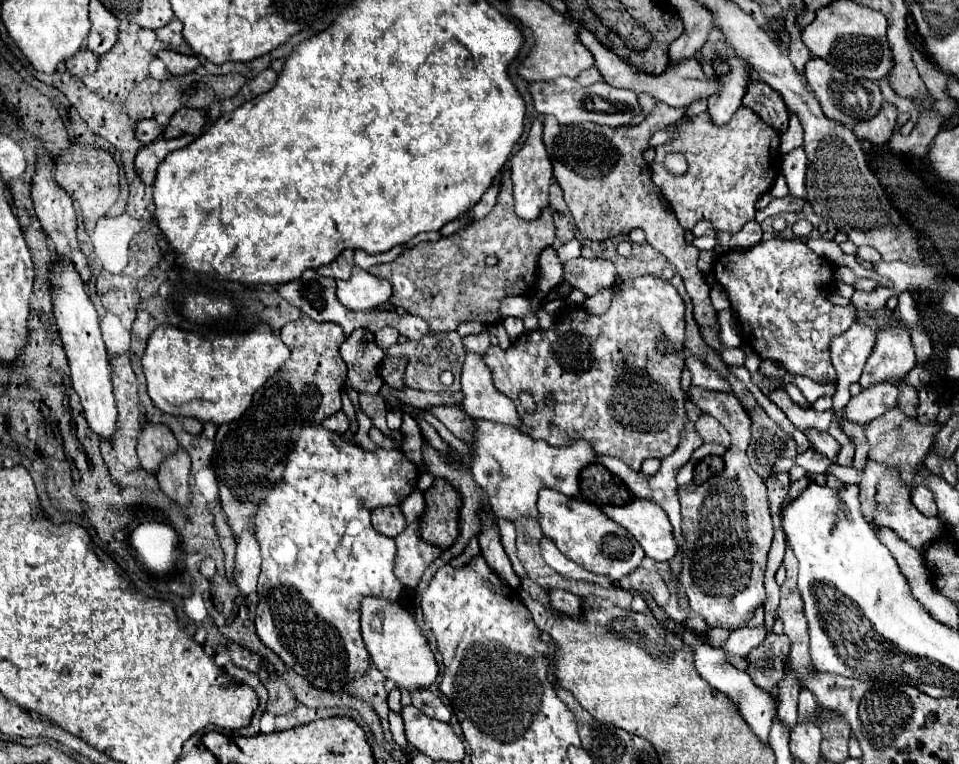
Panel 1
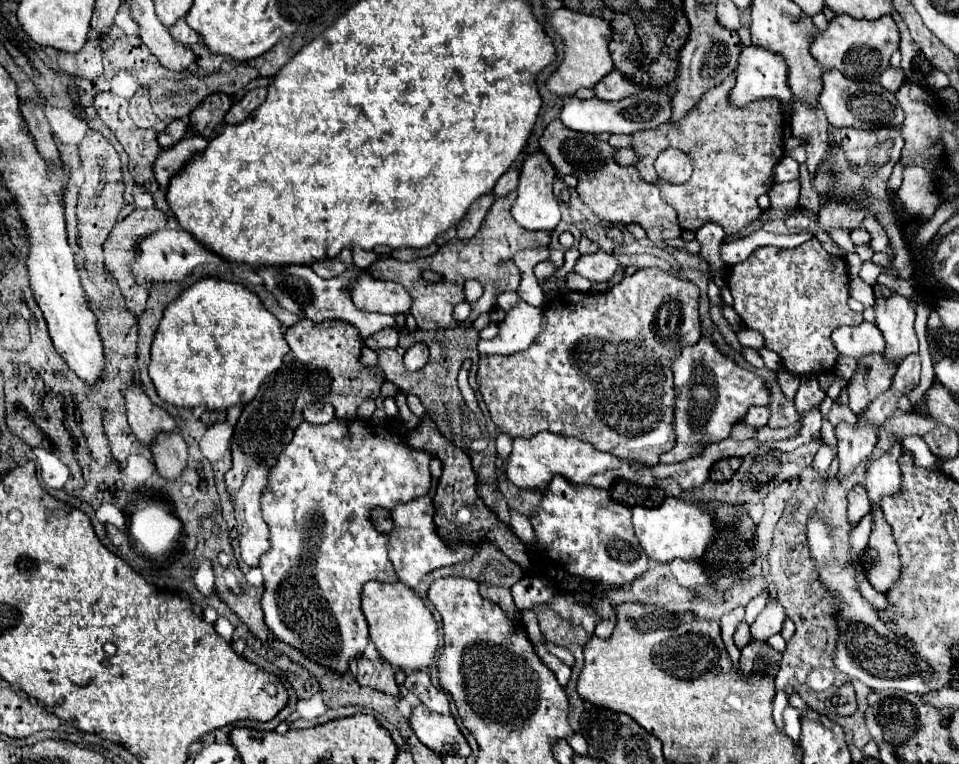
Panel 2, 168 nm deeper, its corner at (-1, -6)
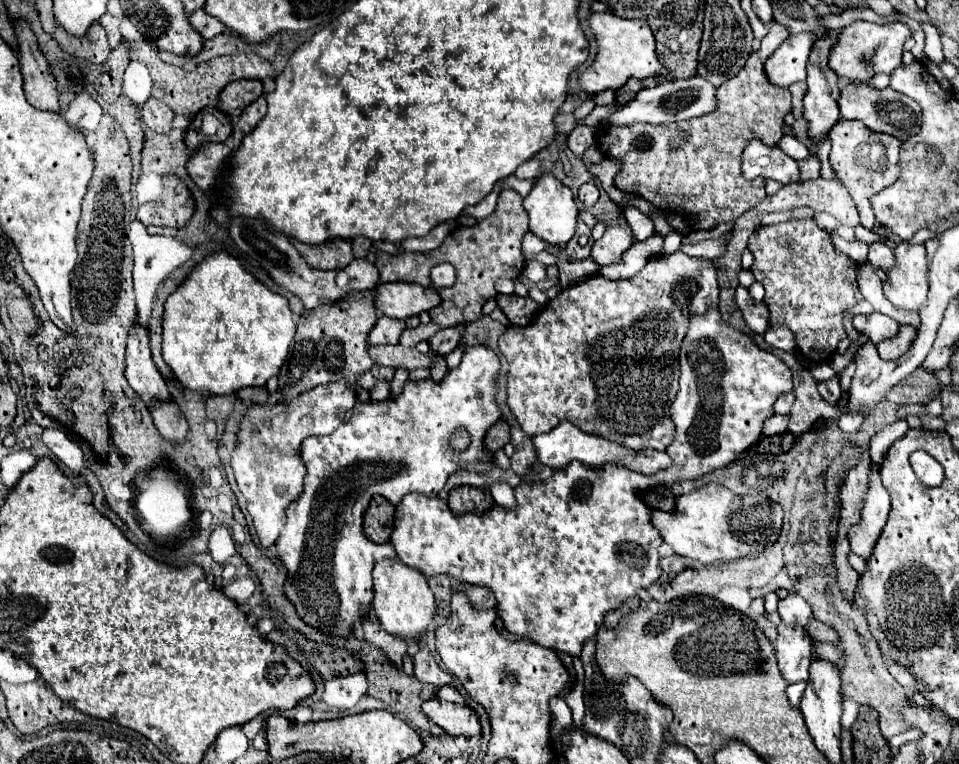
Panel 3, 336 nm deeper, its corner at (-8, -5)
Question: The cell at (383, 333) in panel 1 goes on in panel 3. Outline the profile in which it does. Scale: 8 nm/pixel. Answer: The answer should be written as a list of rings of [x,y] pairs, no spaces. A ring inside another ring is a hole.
[[[380,316],[376,326],[370,330],[368,336],[368,344],[376,346],[376,344],[396,344],[404,332],[406,324],[402,320],[392,320],[386,316]]]

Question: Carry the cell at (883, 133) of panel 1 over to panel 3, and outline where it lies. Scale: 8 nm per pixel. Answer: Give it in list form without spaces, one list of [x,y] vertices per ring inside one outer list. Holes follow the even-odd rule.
[[[836,122],[830,132],[828,138],[832,142],[832,150],[830,150],[830,164],[836,170],[836,176],[842,184],[846,184],[850,196],[856,202],[858,214],[860,214],[860,224],[868,230],[872,230],[872,226],[876,224],[872,206],[870,206],[870,198],[884,190],[886,186],[890,186],[898,176],[900,176],[900,146],[902,142],[890,134],[878,134],[872,132],[868,128],[864,128],[864,124],[860,122]]]

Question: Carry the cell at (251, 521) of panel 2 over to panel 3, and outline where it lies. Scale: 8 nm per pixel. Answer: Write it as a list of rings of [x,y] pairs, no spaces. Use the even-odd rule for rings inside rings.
[[[330,382],[300,394],[288,406],[250,406],[242,428],[240,442],[232,452],[232,468],[240,492],[248,500],[248,514],[252,516],[262,548],[270,548],[282,526],[290,500],[300,496],[306,468],[300,460],[300,442],[308,436],[328,434],[342,422],[348,422],[356,404],[354,386]]]

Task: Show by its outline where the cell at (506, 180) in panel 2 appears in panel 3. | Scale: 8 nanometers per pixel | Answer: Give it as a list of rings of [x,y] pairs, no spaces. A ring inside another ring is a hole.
[[[530,158],[530,160],[526,160],[522,166],[518,166],[518,170],[514,172],[514,176],[516,178],[520,178],[520,180],[534,180],[536,176],[540,174],[540,164],[538,164],[538,160],[536,158]]]

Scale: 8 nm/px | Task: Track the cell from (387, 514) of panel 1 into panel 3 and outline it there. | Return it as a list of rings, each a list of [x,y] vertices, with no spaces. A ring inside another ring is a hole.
[[[374,496],[368,510],[364,512],[364,534],[374,542],[388,542],[394,528],[394,506],[382,498]]]

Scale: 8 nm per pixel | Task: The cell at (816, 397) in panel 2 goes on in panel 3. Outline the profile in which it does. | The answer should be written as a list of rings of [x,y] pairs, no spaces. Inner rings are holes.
[[[820,364],[820,366],[814,366],[812,370],[812,376],[814,376],[814,380],[816,382],[826,382],[826,380],[830,380],[836,372],[834,372],[834,368],[830,366],[830,364]]]

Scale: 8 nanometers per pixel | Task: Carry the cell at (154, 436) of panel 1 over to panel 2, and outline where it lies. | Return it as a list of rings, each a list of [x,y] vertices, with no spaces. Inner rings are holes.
[[[131,383],[125,389],[125,401],[129,425],[143,445],[151,445],[157,433],[171,433],[175,429],[173,417],[165,409],[157,407],[139,383]]]

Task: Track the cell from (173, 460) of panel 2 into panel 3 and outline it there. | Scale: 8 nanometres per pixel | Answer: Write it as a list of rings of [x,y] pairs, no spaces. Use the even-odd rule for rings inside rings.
[[[174,402],[158,404],[156,408],[152,408],[152,418],[164,440],[168,440],[172,444],[182,444],[186,440],[188,422]]]

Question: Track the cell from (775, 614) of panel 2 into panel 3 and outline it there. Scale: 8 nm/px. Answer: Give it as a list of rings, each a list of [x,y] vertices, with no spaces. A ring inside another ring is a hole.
[[[788,594],[784,600],[778,602],[778,614],[784,624],[790,626],[806,626],[810,622],[810,608],[804,598],[796,594]]]

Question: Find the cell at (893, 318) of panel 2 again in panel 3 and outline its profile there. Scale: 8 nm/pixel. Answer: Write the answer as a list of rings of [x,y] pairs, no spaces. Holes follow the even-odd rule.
[[[900,242],[894,248],[896,254],[896,268],[890,270],[886,274],[886,282],[884,282],[884,294],[886,298],[900,310],[908,310],[908,312],[920,312],[920,308],[924,308],[926,304],[926,294],[928,294],[928,264],[926,264],[926,250],[924,244],[908,244],[908,242]]]

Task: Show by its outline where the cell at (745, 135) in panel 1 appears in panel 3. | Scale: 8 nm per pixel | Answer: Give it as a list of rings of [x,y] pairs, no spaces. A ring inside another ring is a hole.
[[[770,22],[760,50],[752,52],[744,68],[718,88],[716,110],[710,114],[668,126],[634,124],[632,130],[618,128],[624,134],[618,138],[604,138],[606,132],[616,128],[602,128],[598,136],[602,152],[622,162],[614,186],[652,202],[660,210],[684,216],[696,230],[710,230],[722,222],[732,224],[748,208],[762,202],[766,198],[764,178],[746,180],[742,176],[742,152],[756,138],[766,146],[776,146],[784,136],[784,116],[792,108],[790,92],[788,88],[772,88],[764,80],[764,62],[784,38],[788,38],[788,32]]]

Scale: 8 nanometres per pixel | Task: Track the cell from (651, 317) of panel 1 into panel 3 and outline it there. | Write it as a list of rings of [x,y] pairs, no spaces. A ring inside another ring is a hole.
[[[682,250],[670,254],[670,256],[654,256],[652,260],[648,260],[648,264],[630,280],[606,280],[602,276],[590,276],[584,278],[568,288],[564,288],[554,300],[550,300],[548,304],[544,304],[540,308],[540,312],[536,314],[534,322],[520,328],[514,326],[510,328],[504,336],[500,336],[498,340],[498,354],[502,354],[508,362],[508,398],[506,404],[510,408],[510,412],[514,414],[516,422],[520,424],[522,432],[526,436],[536,436],[536,434],[544,434],[548,430],[552,430],[554,426],[558,426],[560,422],[572,422],[574,426],[578,426],[580,430],[588,432],[588,434],[596,434],[596,436],[604,436],[616,444],[622,444],[626,448],[632,450],[644,450],[644,448],[652,448],[652,450],[660,450],[664,452],[668,444],[672,444],[674,434],[676,434],[676,426],[670,418],[670,406],[678,394],[678,354],[680,354],[680,344],[688,332],[690,326],[690,316],[704,316],[712,306],[718,304],[718,282],[716,282],[716,270],[712,268],[712,262],[706,258],[692,258],[688,254],[684,254]]]

